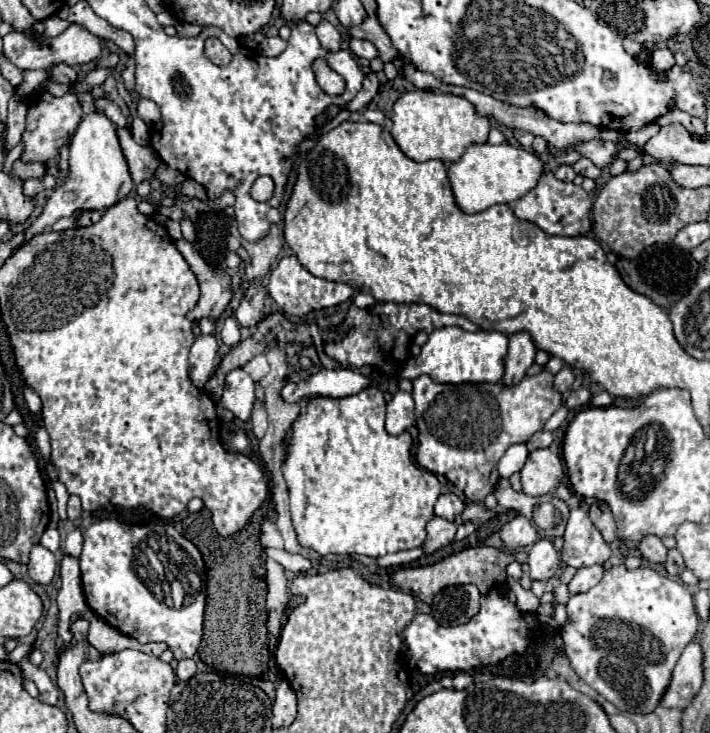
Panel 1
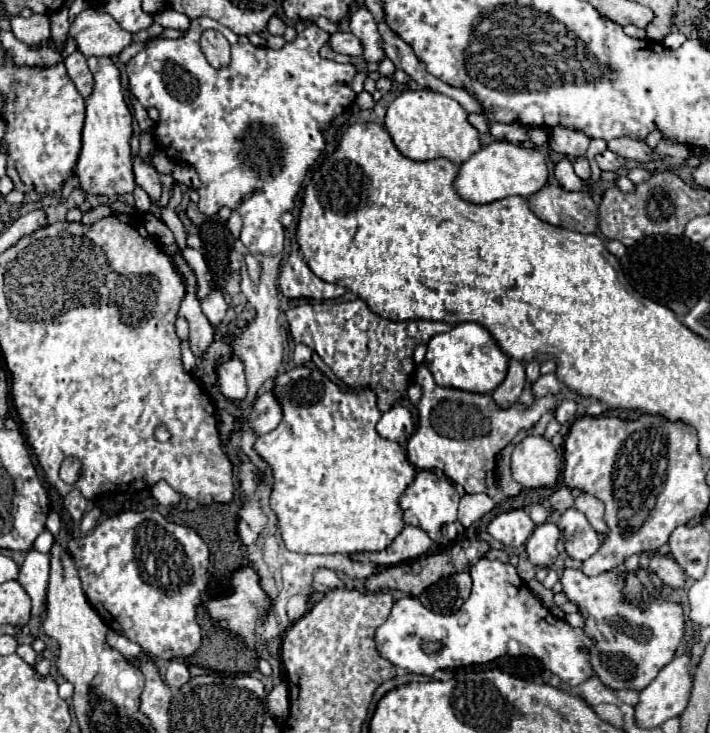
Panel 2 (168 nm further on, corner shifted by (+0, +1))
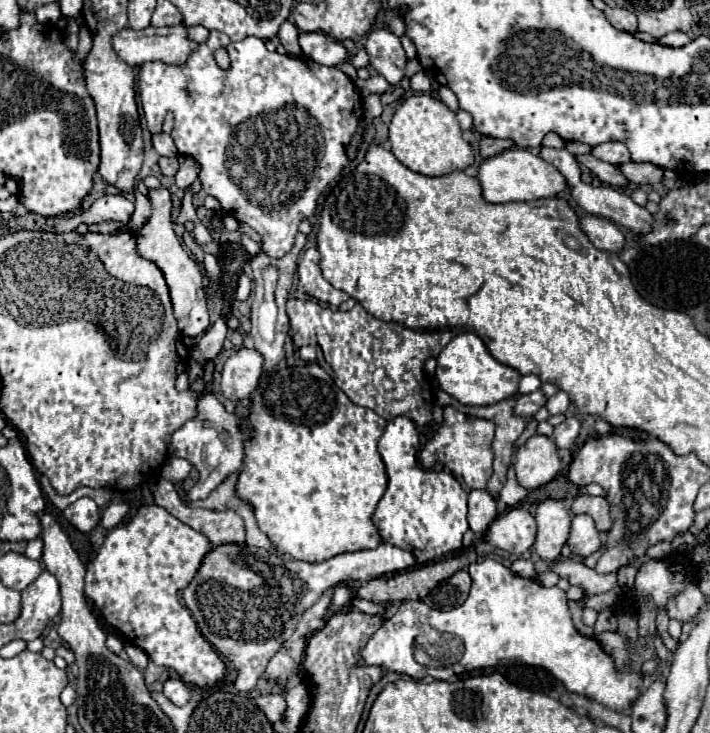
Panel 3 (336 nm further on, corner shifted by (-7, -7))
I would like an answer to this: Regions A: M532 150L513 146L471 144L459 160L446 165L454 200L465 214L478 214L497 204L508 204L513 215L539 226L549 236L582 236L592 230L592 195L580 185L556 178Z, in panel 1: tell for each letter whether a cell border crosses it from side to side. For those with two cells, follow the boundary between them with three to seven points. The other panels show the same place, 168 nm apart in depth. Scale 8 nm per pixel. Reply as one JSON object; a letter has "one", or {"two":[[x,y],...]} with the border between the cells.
{"A":{"two":[[546,169],[531,189],[510,205]]}}

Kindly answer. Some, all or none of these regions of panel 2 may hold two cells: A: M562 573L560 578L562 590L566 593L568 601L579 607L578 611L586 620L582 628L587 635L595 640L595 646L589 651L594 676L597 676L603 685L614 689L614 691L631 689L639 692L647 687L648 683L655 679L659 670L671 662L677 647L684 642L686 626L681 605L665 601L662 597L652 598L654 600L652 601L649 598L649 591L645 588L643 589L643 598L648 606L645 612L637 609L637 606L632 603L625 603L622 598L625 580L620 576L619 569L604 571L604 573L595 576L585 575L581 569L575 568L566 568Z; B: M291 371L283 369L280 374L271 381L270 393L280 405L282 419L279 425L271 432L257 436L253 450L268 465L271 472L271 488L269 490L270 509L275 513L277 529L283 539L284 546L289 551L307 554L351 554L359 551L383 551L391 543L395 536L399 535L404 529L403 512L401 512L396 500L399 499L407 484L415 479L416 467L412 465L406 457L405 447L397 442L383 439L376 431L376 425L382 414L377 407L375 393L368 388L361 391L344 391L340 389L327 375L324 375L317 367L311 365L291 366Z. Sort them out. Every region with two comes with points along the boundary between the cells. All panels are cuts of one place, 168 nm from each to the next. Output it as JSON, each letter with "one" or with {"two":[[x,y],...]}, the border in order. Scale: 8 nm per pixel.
{"A":"one","B":"one"}

